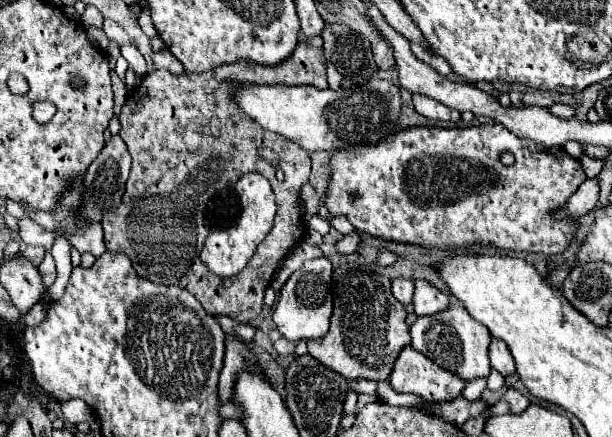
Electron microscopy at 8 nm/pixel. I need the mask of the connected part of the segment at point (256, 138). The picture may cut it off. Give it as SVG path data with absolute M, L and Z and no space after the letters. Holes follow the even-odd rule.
M299 40L293 54L275 66L255 64L253 60L237 60L233 64L221 64L201 74L193 74L193 72L171 74L169 70L149 72L145 80L141 80L137 88L131 92L119 114L121 120L119 136L123 138L123 142L127 144L133 156L133 168L127 180L123 202L113 212L107 212L103 216L101 226L105 230L107 250L125 252L139 276L155 284L175 284L187 288L211 316L229 316L237 322L249 324L259 316L263 306L263 292L271 284L271 278L275 276L275 270L279 268L281 260L303 238L305 230L299 216L299 208L295 204L295 194L297 188L305 180L309 180L311 158L301 146L289 142L287 138L275 132L265 130L261 124L249 118L239 108L239 104L235 104L233 94L239 90L239 84L287 84L287 86L311 84L317 88L327 88L325 56L323 52L311 48L307 40ZM261 148L273 150L279 158L279 164L271 166L265 158L261 158L259 156ZM277 170L281 170L283 178L277 178ZM249 172L259 172L273 184L273 192L277 200L277 216L269 236L257 246L255 256L251 256L247 268L243 268L237 276L219 278L199 258L201 248L211 230L211 222L217 222L215 196L229 190L243 174Z

